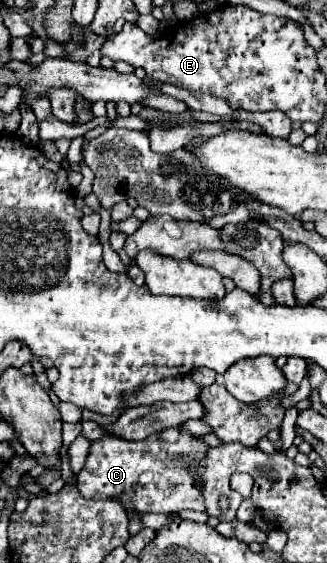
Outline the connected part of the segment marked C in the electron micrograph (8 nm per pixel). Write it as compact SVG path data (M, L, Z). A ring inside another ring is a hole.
M169 427L143 441L125 441L119 437L103 437L91 443L83 469L77 473L77 489L85 499L119 497L125 507L139 513L169 513L169 511L205 511L203 497L193 479L177 463L169 463L175 453L189 453L189 459L205 455L207 445L197 441L181 427Z

